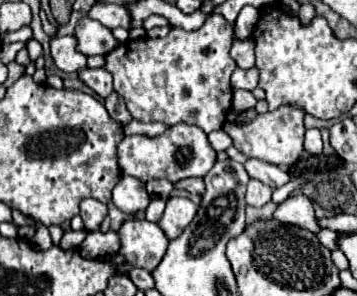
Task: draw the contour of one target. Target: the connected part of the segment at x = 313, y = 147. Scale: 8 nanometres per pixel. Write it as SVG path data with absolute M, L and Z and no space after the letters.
M308 129L304 135L304 149L310 155L320 155L322 153L322 139L320 139L320 131L318 129Z

